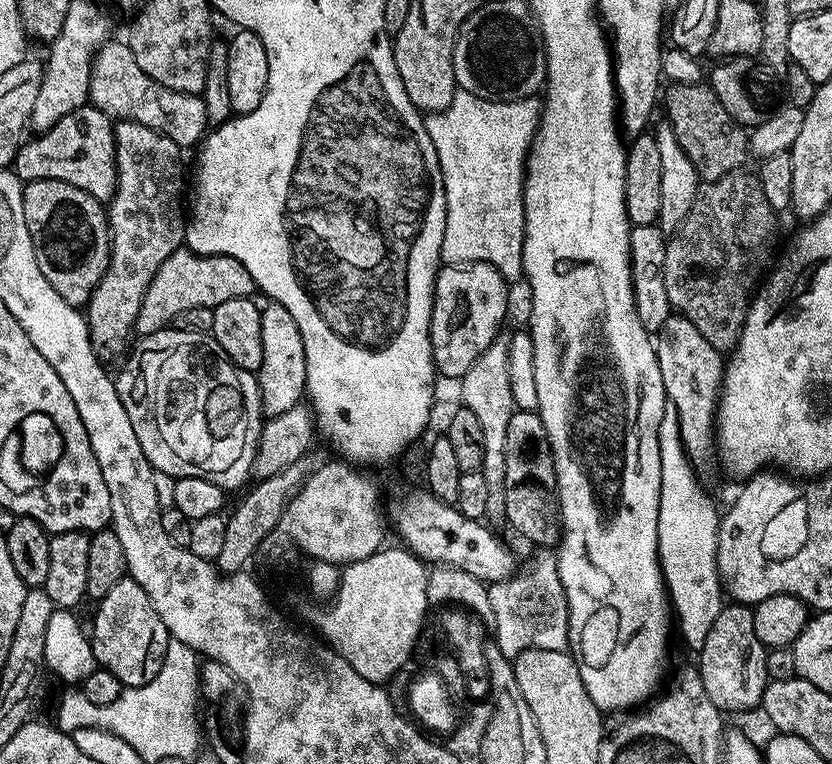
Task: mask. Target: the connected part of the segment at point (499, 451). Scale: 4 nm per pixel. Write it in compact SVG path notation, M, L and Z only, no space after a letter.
M498 338L470 366L470 370L459 381L460 396L463 407L474 410L478 423L482 425L482 438L486 442L484 467L482 469L486 482L490 486L493 501L500 502L504 498L504 479L506 478L506 429L510 426L512 413L517 411L516 403L510 388L510 358L508 357L509 341Z

